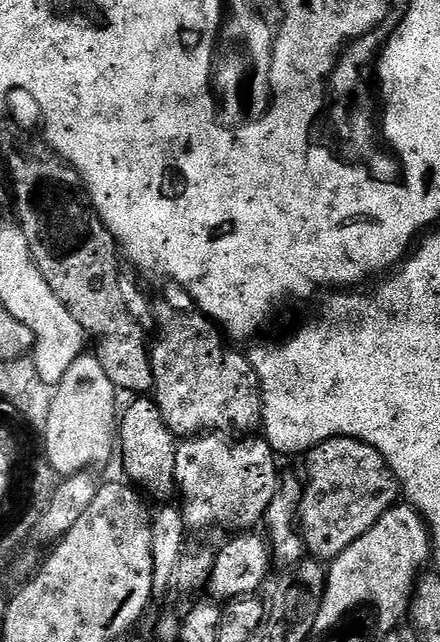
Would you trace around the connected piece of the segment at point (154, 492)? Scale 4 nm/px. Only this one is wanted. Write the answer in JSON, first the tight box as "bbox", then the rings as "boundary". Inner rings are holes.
{"bbox":[118,396,176,502],"boundary":[[[138,396],[124,412],[121,413],[118,424],[118,440],[120,455],[127,479],[150,495],[168,502],[176,494],[176,438],[168,430],[162,418],[160,407],[148,396]]]}

